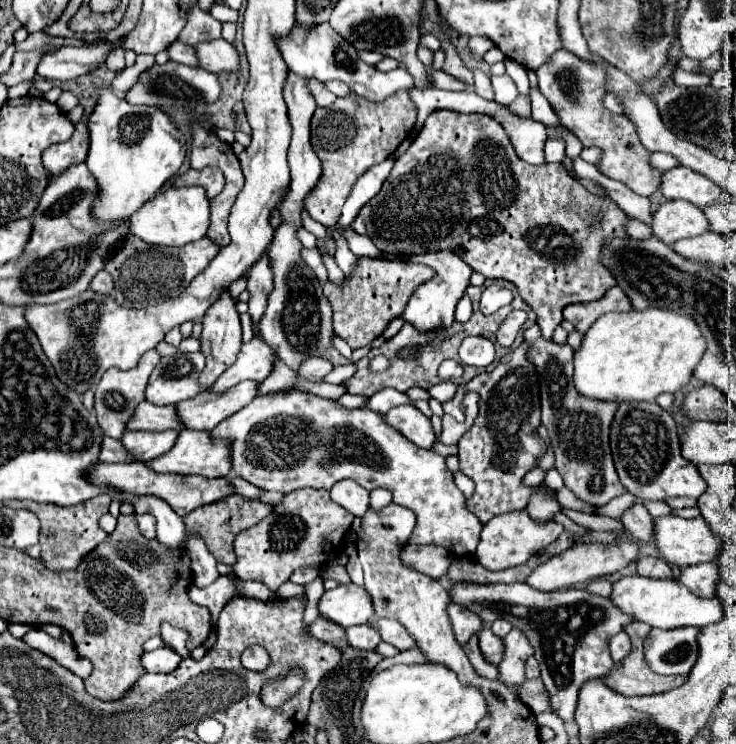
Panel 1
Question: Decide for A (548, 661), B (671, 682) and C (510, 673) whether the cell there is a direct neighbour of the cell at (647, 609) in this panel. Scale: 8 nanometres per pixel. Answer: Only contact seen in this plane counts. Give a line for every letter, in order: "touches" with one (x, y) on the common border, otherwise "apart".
A: touches (620, 609)
B: touches (643, 622)
C: apart

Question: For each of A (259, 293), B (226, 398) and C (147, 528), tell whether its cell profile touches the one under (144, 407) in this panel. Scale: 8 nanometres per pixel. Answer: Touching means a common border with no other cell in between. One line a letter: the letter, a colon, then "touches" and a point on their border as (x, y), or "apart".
A: apart
B: touches (177, 417)
C: apart

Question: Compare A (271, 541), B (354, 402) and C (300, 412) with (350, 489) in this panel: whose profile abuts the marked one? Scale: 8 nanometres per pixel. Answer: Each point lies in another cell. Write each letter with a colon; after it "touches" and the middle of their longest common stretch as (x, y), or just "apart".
A: touches (339, 504)
B: apart
C: touches (350, 480)

